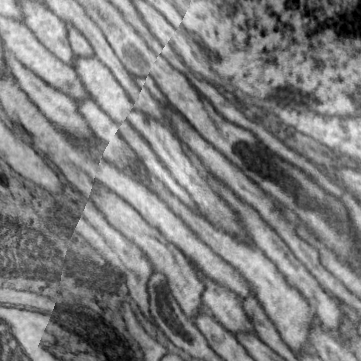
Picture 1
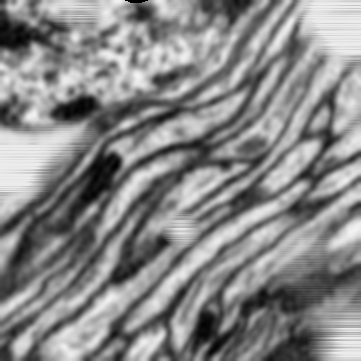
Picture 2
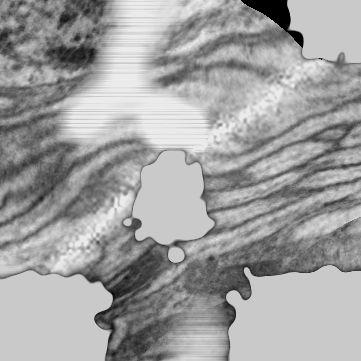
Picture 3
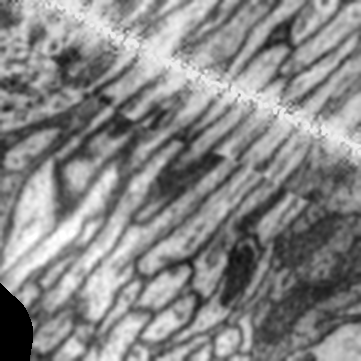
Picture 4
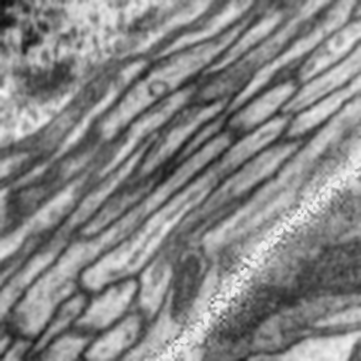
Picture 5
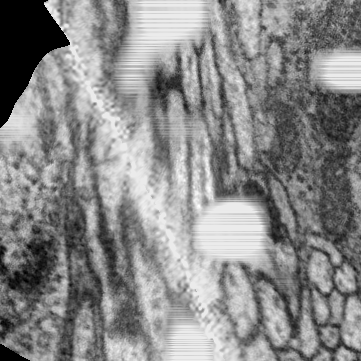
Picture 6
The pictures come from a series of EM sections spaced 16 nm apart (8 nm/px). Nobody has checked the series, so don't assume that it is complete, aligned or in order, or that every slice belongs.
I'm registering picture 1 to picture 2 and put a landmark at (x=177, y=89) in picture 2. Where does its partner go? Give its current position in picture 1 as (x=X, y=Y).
(x=191, y=56)

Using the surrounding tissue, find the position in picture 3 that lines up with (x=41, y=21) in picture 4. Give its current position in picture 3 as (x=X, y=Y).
(x=76, y=7)

